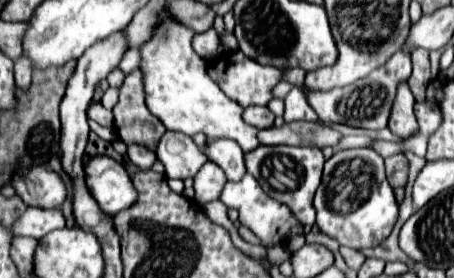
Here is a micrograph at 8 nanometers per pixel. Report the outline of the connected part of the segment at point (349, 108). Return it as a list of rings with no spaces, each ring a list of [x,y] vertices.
[[[396,52],[384,66],[372,70],[368,76],[356,80],[354,84],[332,88],[326,92],[308,90],[304,84],[300,88],[304,90],[308,104],[314,108],[314,112],[318,114],[322,122],[338,122],[338,124],[348,124],[348,126],[358,126],[358,128],[382,130],[388,126],[390,110],[396,98],[396,88],[400,82],[406,82],[410,78],[410,72],[412,72],[410,56],[406,56],[404,52]]]

